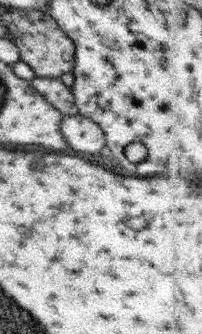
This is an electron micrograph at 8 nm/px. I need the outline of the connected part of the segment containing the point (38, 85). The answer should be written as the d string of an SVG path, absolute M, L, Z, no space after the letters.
M33 77L30 80L31 86L39 96L43 96L53 108L57 108L63 115L77 115L78 110L74 103L74 96L70 87L65 86L58 78Z

